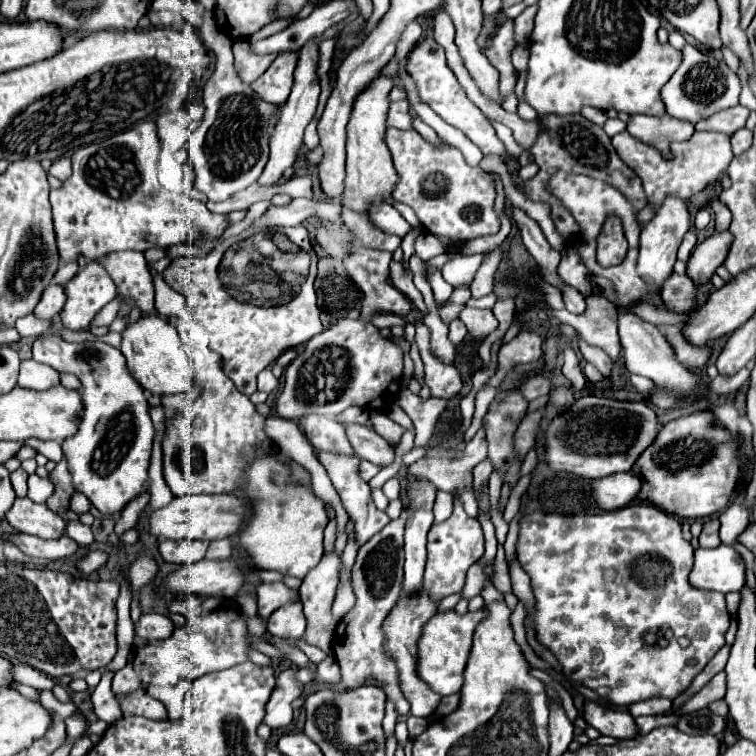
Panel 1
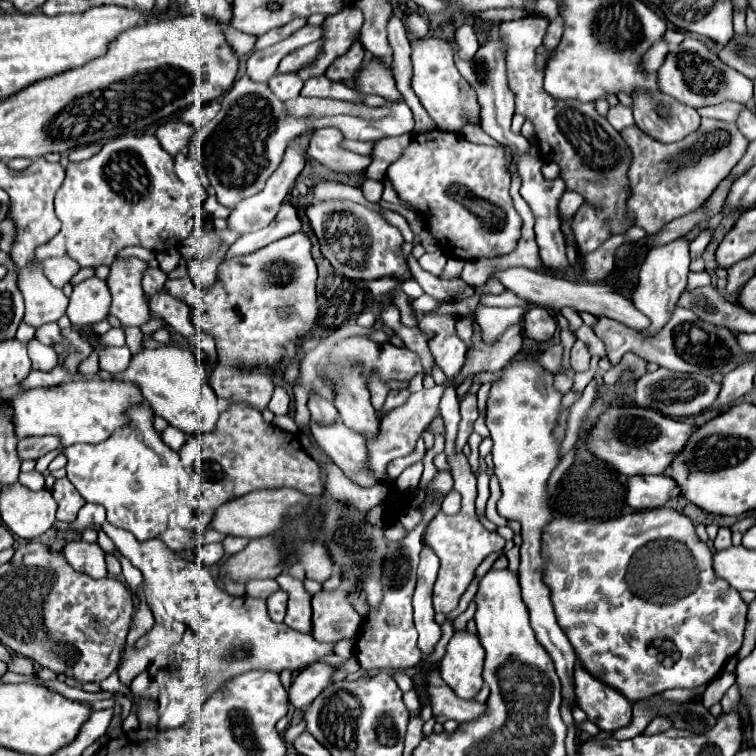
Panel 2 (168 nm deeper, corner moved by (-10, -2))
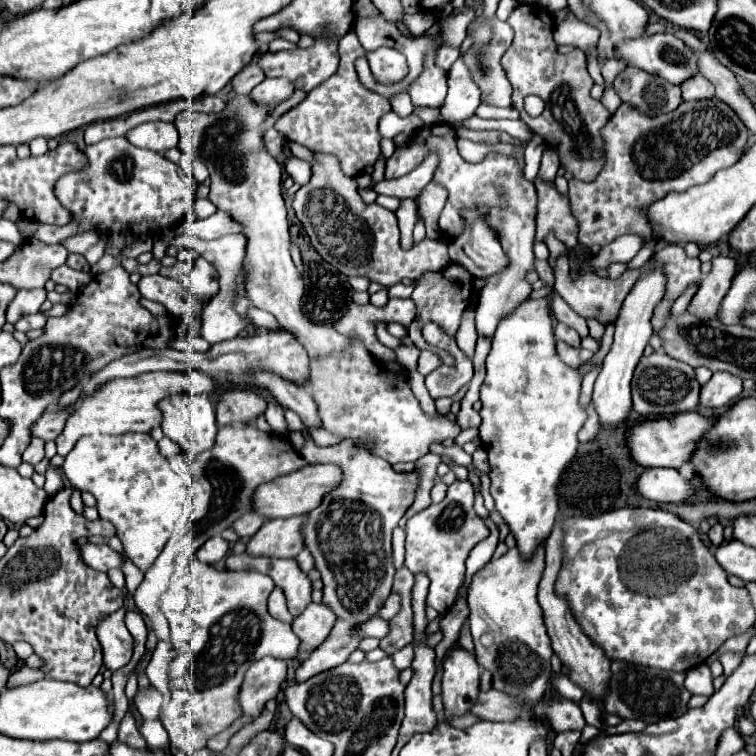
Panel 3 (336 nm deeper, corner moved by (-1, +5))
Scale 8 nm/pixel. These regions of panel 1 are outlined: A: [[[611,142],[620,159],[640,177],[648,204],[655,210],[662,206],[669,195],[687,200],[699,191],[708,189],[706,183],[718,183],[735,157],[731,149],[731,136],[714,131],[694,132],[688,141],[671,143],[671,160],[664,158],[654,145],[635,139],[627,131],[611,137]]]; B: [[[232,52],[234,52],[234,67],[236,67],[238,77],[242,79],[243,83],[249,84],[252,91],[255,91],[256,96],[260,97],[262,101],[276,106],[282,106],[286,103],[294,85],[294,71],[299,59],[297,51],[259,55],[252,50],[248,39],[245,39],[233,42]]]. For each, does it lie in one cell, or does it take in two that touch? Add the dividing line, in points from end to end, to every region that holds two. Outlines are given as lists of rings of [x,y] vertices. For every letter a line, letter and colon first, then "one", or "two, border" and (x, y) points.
A: one
B: two, border (277, 54), (271, 63), (249, 84)

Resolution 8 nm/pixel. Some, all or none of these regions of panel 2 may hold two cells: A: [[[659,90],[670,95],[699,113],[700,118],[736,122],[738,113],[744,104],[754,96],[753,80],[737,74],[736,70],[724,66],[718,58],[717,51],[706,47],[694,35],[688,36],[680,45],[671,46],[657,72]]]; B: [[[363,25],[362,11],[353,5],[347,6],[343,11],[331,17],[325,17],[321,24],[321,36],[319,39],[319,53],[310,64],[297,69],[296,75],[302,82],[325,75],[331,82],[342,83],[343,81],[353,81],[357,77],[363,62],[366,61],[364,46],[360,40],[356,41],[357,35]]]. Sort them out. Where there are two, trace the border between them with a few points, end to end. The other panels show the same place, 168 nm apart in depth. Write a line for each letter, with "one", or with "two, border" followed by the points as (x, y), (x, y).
A: two, border (742, 106), (738, 102), (729, 99), (715, 104), (704, 104), (694, 109)
B: two, border (356, 41), (325, 70), (325, 74)

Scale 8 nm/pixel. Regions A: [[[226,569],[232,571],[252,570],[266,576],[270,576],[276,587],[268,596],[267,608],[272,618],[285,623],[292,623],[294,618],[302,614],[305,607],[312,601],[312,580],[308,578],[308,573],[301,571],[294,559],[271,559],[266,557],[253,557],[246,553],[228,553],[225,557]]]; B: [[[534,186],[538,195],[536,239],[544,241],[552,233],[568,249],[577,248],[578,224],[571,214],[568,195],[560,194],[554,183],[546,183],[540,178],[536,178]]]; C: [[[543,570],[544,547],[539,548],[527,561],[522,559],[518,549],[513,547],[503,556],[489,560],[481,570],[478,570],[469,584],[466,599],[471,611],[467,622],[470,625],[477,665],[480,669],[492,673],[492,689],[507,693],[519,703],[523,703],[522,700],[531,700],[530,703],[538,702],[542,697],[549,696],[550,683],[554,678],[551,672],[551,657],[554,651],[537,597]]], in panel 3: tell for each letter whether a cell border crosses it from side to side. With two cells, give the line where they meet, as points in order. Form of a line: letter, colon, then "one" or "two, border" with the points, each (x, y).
A: two, border (276, 587), (282, 591), (286, 609), (293, 619)
B: one
C: one

